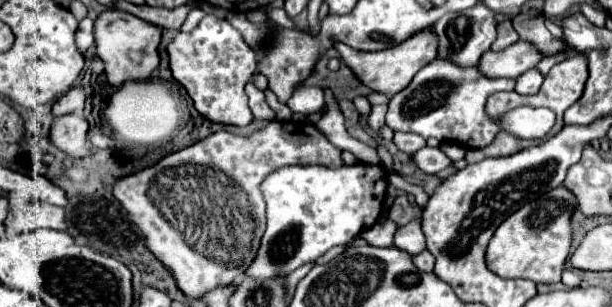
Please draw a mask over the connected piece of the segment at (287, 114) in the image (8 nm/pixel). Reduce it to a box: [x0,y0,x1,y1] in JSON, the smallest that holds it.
[265,90,292,121]

